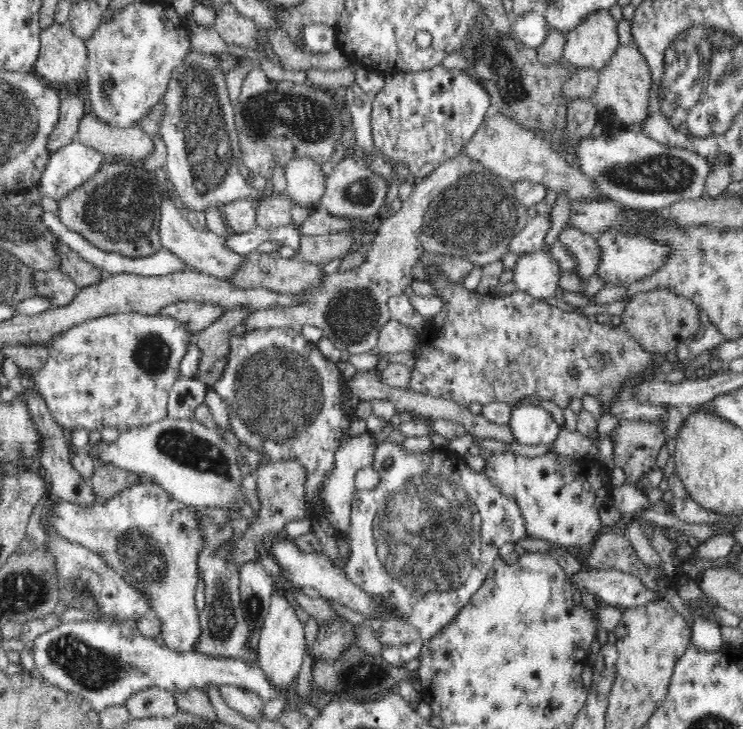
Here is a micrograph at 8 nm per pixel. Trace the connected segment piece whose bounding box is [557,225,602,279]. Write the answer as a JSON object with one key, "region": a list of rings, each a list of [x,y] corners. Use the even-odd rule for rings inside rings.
{"region":[[[566,225],[559,234],[557,242],[566,245],[568,250],[574,253],[578,263],[577,274],[581,278],[589,278],[598,270],[602,251],[600,245],[594,242],[593,235]]]}

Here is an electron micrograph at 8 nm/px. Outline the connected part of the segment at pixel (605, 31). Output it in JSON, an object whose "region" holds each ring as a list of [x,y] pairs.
{"region":[[[598,10],[584,16],[578,22],[578,26],[566,34],[566,42],[563,44],[563,60],[572,68],[593,67],[594,70],[602,70],[607,60],[614,54],[615,47],[621,44],[617,27],[618,22],[608,10]]]}

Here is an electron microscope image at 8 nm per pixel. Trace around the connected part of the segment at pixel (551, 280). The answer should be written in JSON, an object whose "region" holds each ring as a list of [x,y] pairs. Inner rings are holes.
{"region":[[[546,250],[524,253],[513,268],[513,282],[517,289],[532,298],[557,298],[560,266]]]}

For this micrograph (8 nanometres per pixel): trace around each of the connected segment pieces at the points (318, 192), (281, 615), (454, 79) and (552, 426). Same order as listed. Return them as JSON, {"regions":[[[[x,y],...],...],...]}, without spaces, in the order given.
{"regions":[[[[306,157],[292,160],[285,168],[285,195],[293,203],[314,209],[324,194],[324,175],[318,163]]],[[[278,590],[271,591],[270,606],[267,614],[263,620],[262,628],[260,629],[260,641],[258,642],[258,663],[265,671],[266,678],[270,682],[274,683],[278,687],[294,687],[298,677],[298,672],[300,672],[300,666],[302,666],[302,658],[304,658],[304,653],[306,652],[306,640],[305,640],[305,625],[300,618],[294,613],[295,609],[293,604],[291,604],[284,595],[280,595]]],[[[438,65],[416,72],[396,72],[385,77],[384,87],[372,101],[371,129],[372,146],[380,156],[391,161],[393,166],[406,165],[410,180],[423,179],[438,169],[444,162],[461,154],[463,146],[471,140],[477,128],[485,121],[486,110],[490,108],[490,93],[468,73]]],[[[518,404],[512,409],[508,426],[522,445],[550,445],[558,438],[561,429],[548,411],[532,404]]]]}

